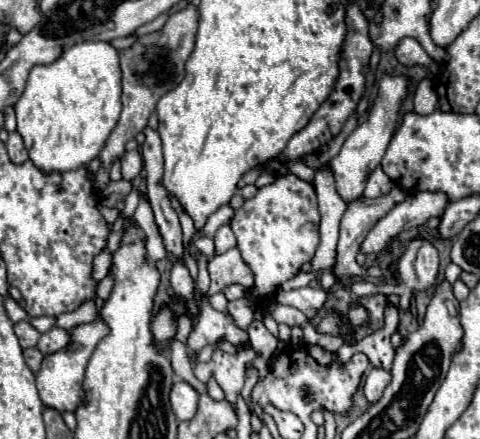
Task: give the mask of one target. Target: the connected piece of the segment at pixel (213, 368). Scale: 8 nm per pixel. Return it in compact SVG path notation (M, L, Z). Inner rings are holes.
M252 348L231 356L223 350L215 350L211 360L205 364L197 364L193 368L195 376L203 382L215 378L217 384L223 388L225 399L236 404L237 396L245 384L245 364L259 357L259 353Z

